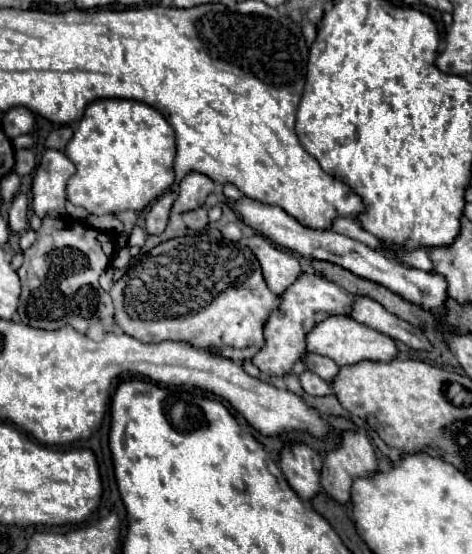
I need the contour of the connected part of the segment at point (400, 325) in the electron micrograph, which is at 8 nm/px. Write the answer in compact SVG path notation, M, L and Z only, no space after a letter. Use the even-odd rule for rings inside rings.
M357 296L353 300L349 316L353 320L369 326L369 328L375 328L381 334L391 336L393 340L405 342L411 348L417 348L417 350L429 350L431 348L429 340L425 338L425 334L419 328L415 328L409 322L387 312L377 300L373 300L369 296Z

